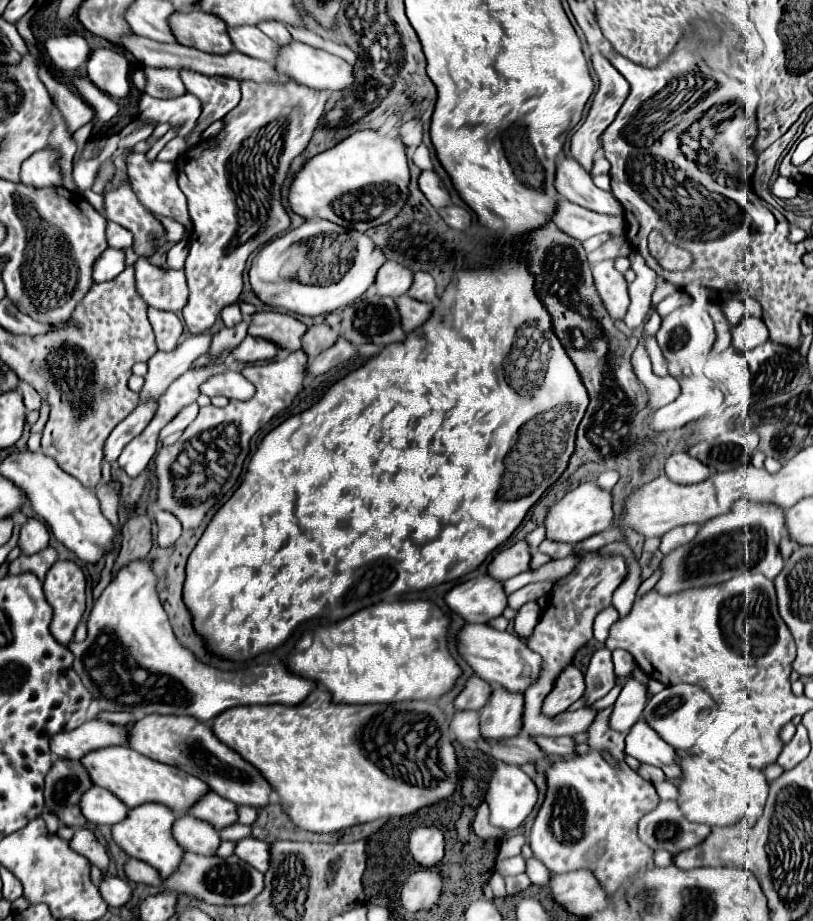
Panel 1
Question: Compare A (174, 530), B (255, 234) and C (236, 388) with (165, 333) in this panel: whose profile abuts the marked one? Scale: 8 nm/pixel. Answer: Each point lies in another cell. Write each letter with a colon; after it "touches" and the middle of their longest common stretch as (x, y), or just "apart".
A: apart
B: touches (182, 320)
C: apart

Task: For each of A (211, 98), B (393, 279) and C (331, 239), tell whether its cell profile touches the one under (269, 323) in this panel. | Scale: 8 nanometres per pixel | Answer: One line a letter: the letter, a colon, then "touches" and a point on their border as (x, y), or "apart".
A: apart
B: apart
C: touches (288, 312)

